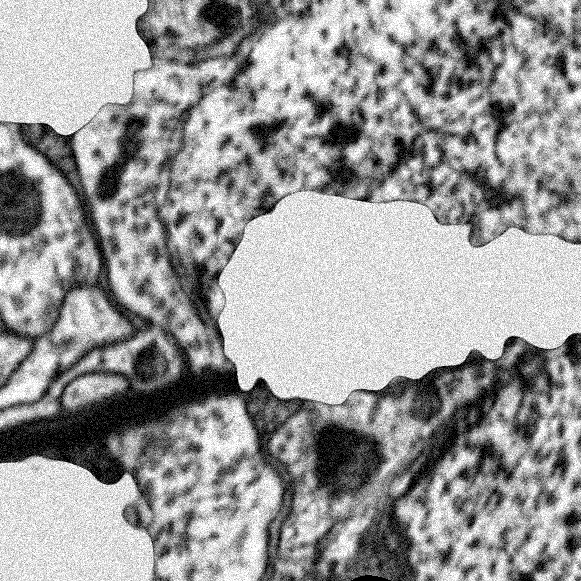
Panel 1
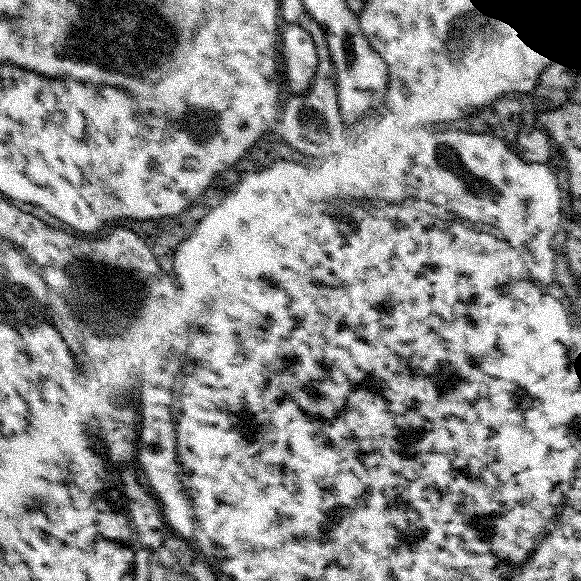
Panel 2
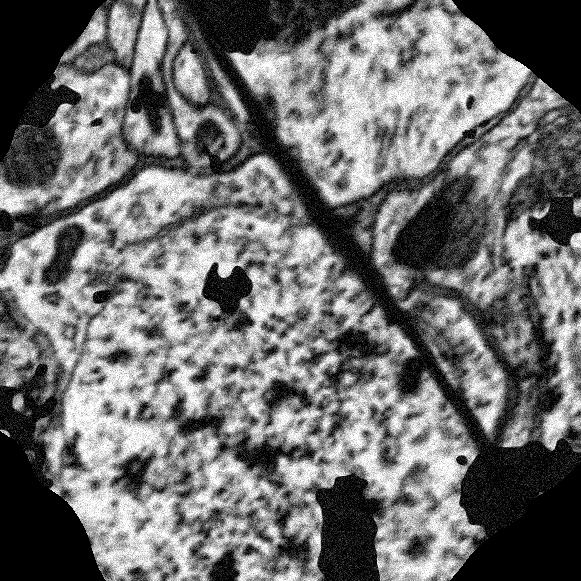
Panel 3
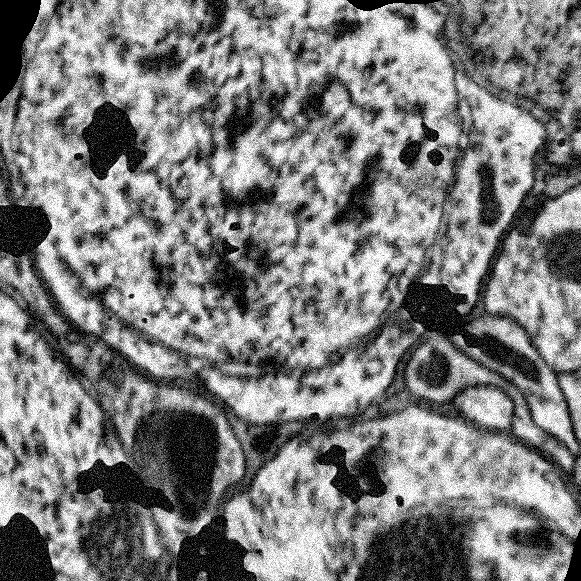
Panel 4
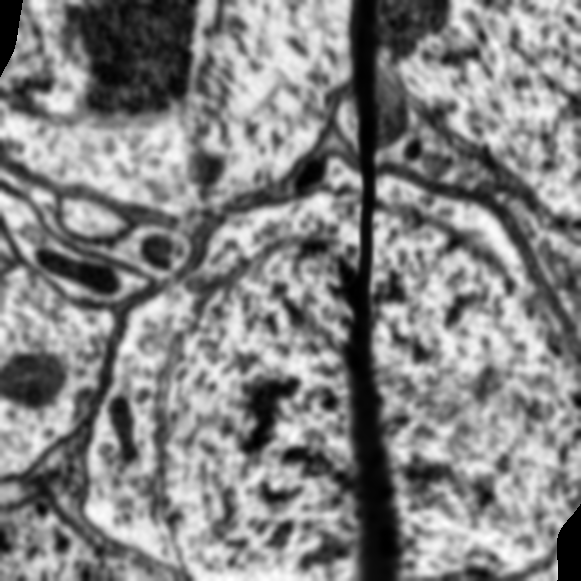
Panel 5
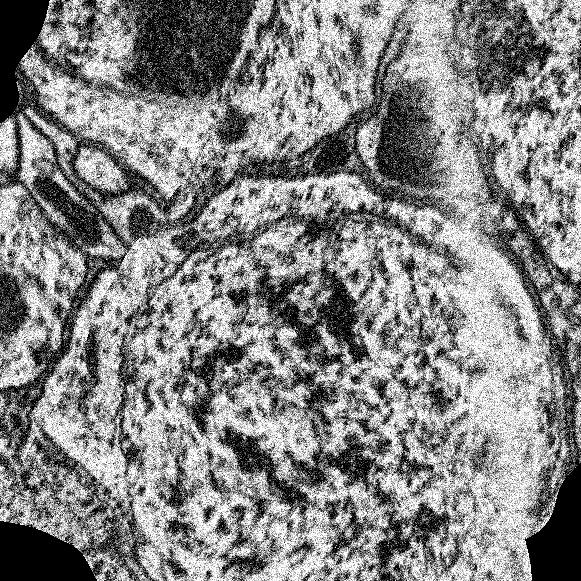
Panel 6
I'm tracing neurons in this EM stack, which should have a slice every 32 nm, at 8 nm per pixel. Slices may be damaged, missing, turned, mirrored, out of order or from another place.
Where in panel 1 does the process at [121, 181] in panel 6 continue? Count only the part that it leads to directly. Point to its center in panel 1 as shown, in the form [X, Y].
[82, 392]

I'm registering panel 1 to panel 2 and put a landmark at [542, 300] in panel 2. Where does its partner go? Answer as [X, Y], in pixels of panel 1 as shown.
[255, 60]

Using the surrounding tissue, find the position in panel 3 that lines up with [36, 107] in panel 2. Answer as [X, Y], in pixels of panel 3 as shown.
[433, 38]

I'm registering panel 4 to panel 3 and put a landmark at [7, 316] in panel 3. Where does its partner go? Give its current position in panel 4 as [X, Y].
[535, 100]

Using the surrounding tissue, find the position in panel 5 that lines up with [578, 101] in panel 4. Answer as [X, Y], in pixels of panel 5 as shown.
[64, 555]

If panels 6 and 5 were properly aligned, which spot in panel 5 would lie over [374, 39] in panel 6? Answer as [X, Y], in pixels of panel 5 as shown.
[338, 14]

